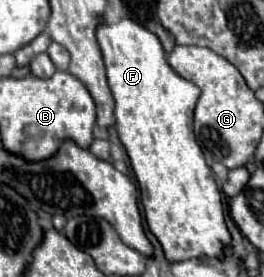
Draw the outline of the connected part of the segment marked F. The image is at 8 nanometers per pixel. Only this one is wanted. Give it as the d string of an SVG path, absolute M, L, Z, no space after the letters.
M122 17L118 23L112 25L100 23L96 29L96 39L104 57L108 85L116 101L116 109L114 109L116 129L120 141L128 151L132 169L140 185L148 227L162 243L166 259L184 261L200 255L222 257L222 247L230 243L230 233L226 229L224 213L222 213L222 197L192 131L192 117L194 117L196 101L200 97L200 89L192 81L180 77L168 65L160 39L140 23L132 21L130 17Z

